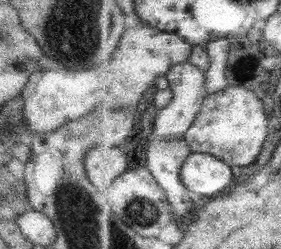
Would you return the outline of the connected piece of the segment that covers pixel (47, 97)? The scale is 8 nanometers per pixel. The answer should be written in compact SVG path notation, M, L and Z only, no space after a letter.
M130 23L113 54L112 64L93 66L88 70L46 70L40 74L34 93L23 100L22 125L32 133L45 133L66 122L78 120L96 108L135 107L144 92L150 90L160 76L167 76L173 66L189 62L193 45L179 35L161 31L148 24Z

